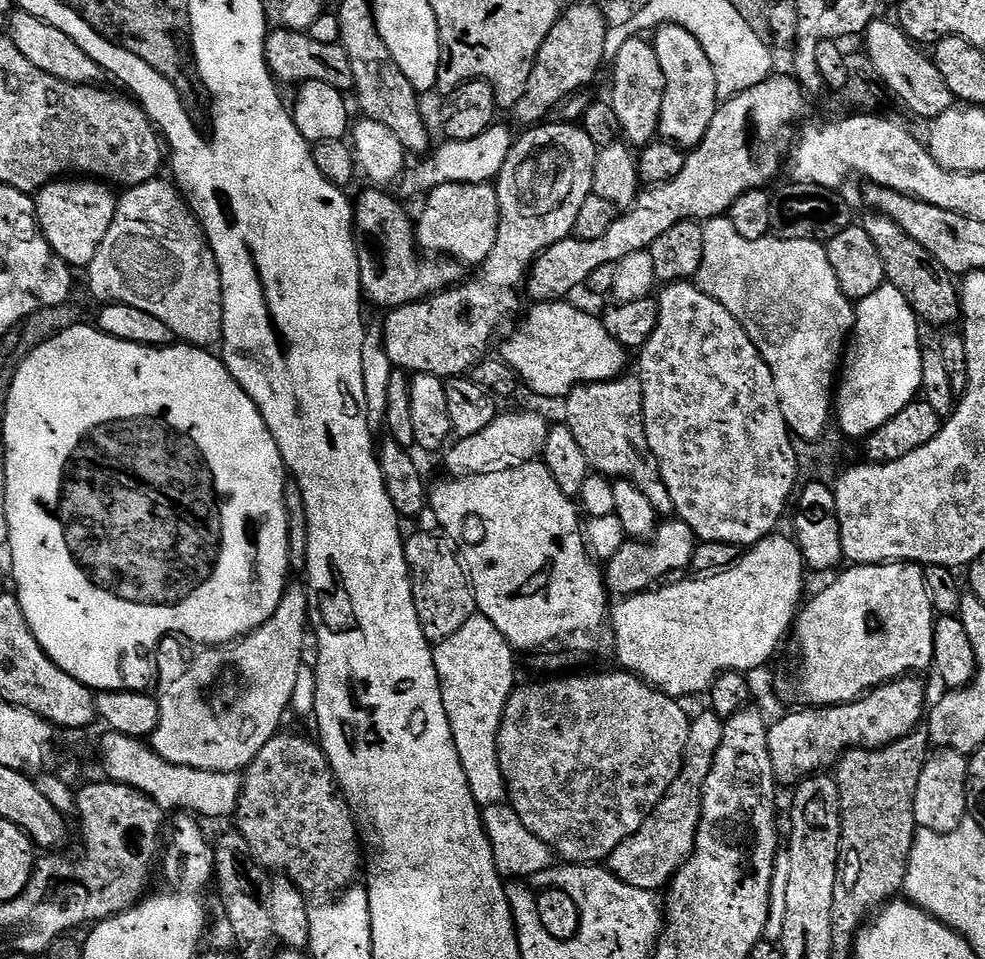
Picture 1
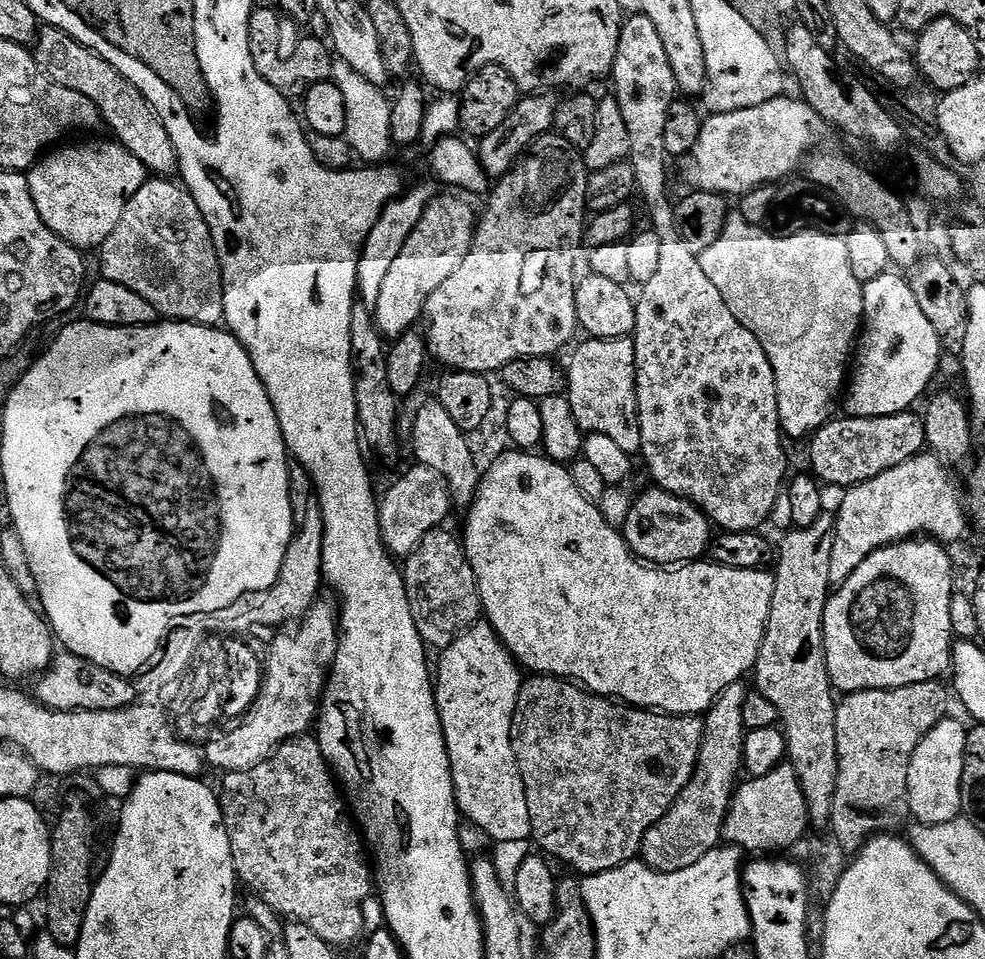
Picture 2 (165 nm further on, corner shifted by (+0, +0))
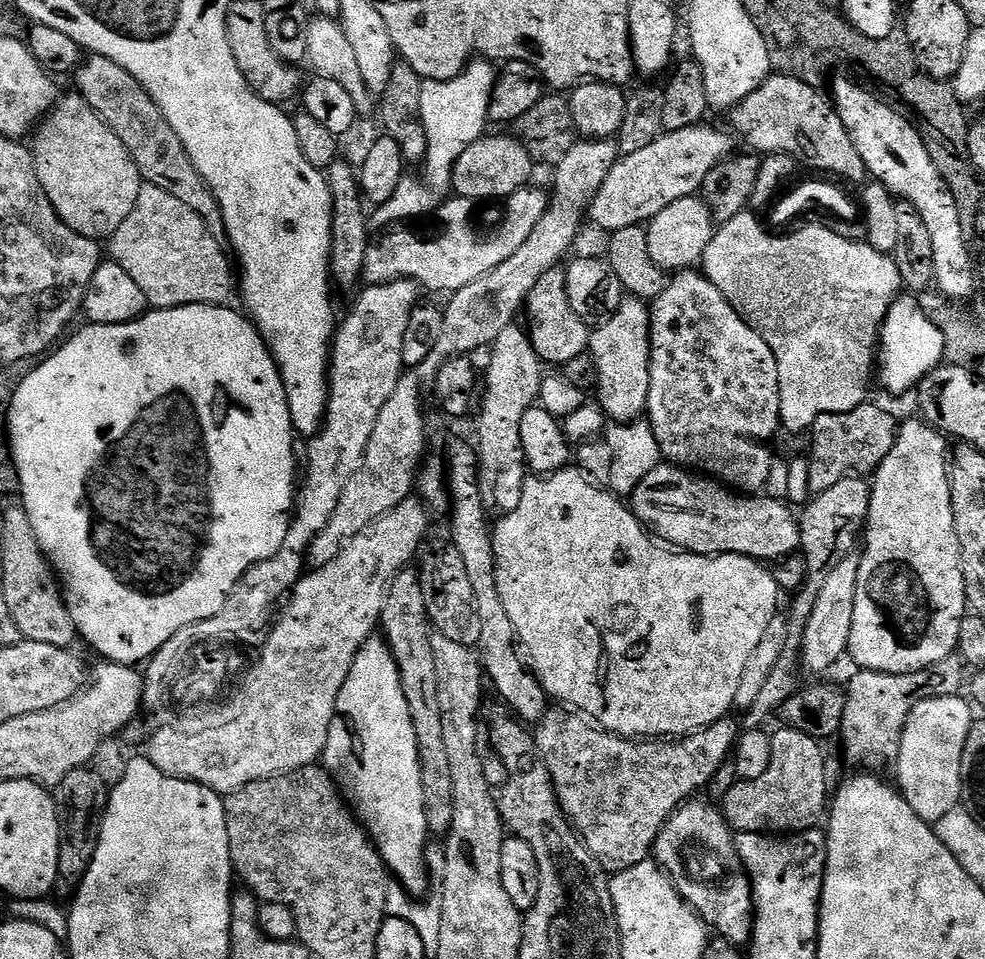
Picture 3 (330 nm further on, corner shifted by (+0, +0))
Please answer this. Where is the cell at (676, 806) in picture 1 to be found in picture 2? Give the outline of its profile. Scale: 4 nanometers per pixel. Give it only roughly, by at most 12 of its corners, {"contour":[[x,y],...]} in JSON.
{"contour":[[726,686],[703,717],[690,782],[639,859],[694,866],[724,834],[744,763],[750,691]]}

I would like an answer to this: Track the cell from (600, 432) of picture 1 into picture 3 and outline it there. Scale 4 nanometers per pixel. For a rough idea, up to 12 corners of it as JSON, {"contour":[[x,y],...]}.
{"contour":[[625,295],[591,329],[595,399],[630,424],[650,398],[652,313]]}

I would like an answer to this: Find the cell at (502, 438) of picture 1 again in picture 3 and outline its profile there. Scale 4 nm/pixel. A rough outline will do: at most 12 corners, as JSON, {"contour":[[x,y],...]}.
{"contour":[[403,500],[301,576],[232,712],[148,760],[221,794],[317,763],[430,513]]}

